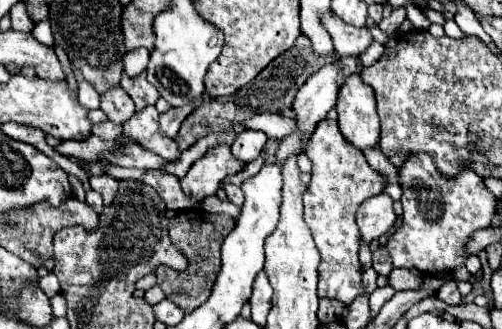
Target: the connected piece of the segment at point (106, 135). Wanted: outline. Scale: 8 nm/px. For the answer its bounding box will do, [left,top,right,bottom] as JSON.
[98,121,122,139]

